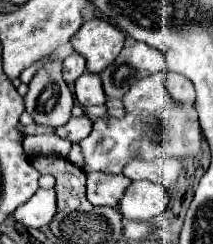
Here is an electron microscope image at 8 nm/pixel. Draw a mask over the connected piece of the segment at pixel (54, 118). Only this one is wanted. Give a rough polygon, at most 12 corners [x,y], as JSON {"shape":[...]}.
{"shape":[[57,55],[29,83],[25,107],[37,125],[61,127],[75,101]]}

